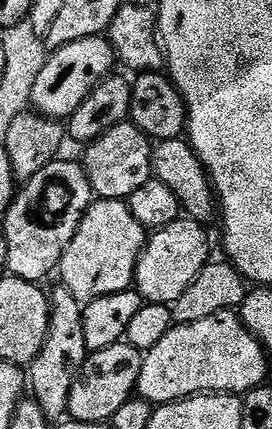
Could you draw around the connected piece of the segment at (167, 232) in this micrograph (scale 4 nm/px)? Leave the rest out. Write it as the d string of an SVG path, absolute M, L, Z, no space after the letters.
M182 217L148 236L137 262L135 276L135 290L146 304L172 305L179 301L179 297L183 297L183 293L187 293L191 281L199 277L199 273L211 259L209 235L205 230L202 224Z

